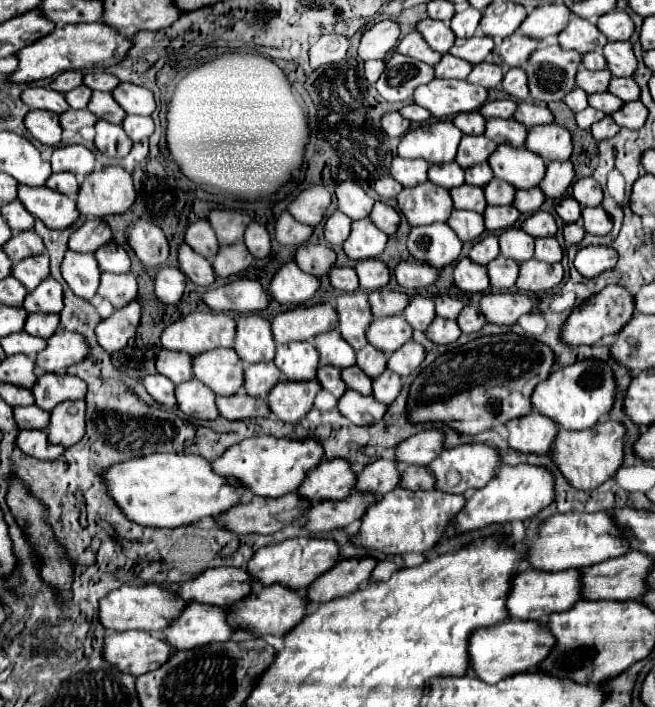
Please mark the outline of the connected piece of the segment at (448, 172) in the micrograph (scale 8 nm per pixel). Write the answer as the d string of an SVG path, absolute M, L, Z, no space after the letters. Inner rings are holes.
M440 163L440 165L430 165L428 169L428 179L440 187L452 189L452 187L460 187L464 183L464 169L460 169L460 165L452 163Z

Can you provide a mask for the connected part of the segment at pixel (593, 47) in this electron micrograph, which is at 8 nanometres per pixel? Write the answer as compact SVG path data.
M572 17L570 23L566 25L566 29L558 35L558 43L564 49L572 49L572 51L578 51L584 55L588 51L602 51L602 47L608 43L608 39L590 21Z

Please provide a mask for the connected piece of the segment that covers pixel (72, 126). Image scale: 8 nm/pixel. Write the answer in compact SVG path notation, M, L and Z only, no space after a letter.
M68 109L66 113L60 115L60 125L66 131L80 131L86 125L94 125L98 121L96 115L92 115L88 109L76 111L76 109Z

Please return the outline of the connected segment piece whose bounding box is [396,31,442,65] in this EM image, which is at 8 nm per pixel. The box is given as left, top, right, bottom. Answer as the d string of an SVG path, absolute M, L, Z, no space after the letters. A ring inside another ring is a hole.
M414 31L414 33L408 33L408 35L398 43L396 51L402 53L402 55L420 59L420 61L424 61L424 63L428 63L428 65L436 65L436 63L440 61L440 57L442 57L442 53L432 51L432 49L428 47L428 43L422 39L422 35L416 33L416 31Z

